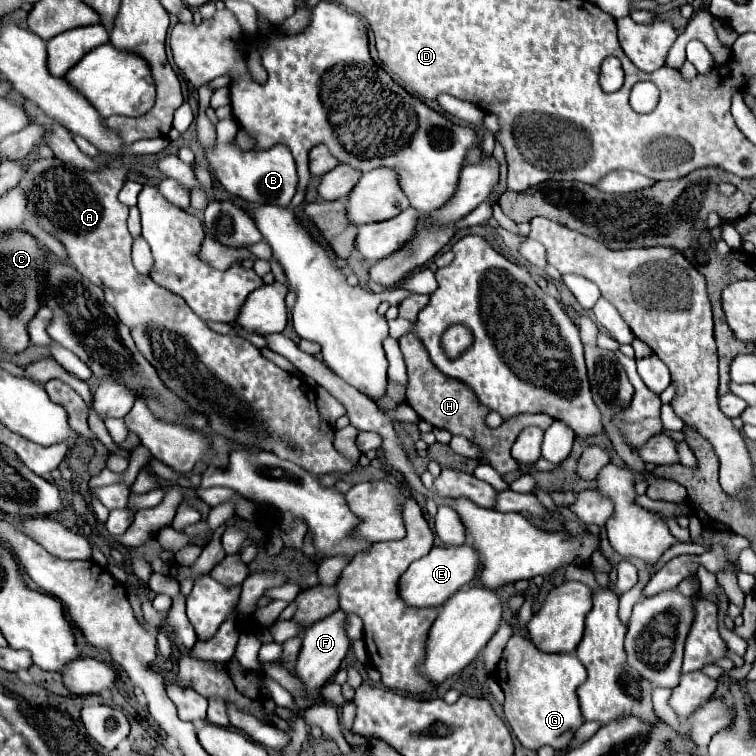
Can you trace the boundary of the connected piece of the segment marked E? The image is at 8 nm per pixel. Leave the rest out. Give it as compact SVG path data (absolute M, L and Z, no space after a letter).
M472 544L462 546L436 546L424 558L410 564L410 568L400 578L400 596L416 608L424 606L442 606L450 596L456 594L462 586L478 576L480 554Z

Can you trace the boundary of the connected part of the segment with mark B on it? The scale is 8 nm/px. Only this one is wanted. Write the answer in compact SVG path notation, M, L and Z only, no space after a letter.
M220 120L216 124L216 144L204 150L212 176L220 184L224 184L230 194L236 194L242 200L288 206L298 186L296 162L290 150L282 144L276 144L268 150L240 150L234 142L236 130L238 130L236 120Z

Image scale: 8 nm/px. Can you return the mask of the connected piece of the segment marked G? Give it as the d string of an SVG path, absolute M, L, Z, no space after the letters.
M514 634L504 648L502 664L506 672L504 714L520 744L528 750L538 750L546 744L554 750L564 750L574 740L574 732L582 726L582 712L576 696L578 686L586 682L586 668L582 662L574 652L548 654L538 650L530 638Z

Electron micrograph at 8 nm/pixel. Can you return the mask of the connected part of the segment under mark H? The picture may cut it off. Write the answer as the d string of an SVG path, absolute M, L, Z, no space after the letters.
M406 334L400 340L400 350L404 354L406 360L406 368L408 368L408 390L406 390L406 402L418 412L418 416L426 422L430 422L436 428L446 428L452 434L464 436L470 442L478 444L484 448L484 460L494 466L500 474L512 472L518 468L518 462L512 458L510 448L516 440L516 436L526 428L526 426L540 426L542 430L550 428L550 424L554 422L548 414L534 414L530 418L526 416L514 416L514 424L504 424L500 428L488 428L486 426L486 416L488 416L488 408L482 406L476 398L476 394L472 392L472 388L468 388L464 382L456 380L456 378L446 378L430 360L428 350L424 348L424 344L414 336L414 334Z

